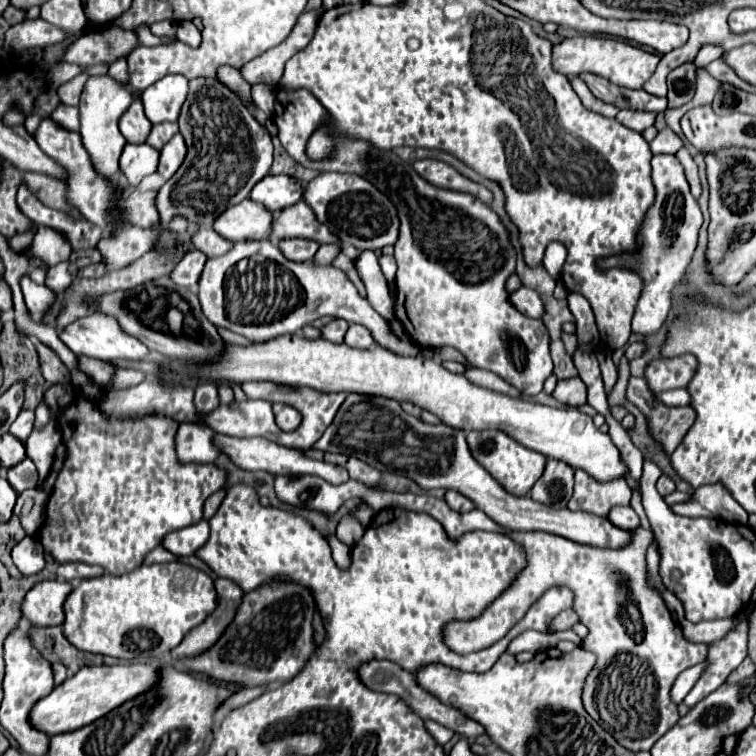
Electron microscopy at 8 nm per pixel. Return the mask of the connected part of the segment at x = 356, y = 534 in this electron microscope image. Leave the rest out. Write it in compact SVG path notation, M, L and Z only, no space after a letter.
M346 513L340 521L338 521L338 527L336 527L336 535L338 539L342 539L342 543L348 543L350 547L364 535L364 525L352 517L352 513Z

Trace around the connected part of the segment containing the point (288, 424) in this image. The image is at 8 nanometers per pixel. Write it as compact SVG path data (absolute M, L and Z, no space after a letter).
M274 403L274 415L276 415L276 423L282 431L294 431L298 429L302 415L290 407L290 405L282 405L282 403Z

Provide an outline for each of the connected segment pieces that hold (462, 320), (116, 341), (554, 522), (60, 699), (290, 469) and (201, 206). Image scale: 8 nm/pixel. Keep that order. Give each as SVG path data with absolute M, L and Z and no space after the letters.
M276 87L276 109L274 123L278 127L278 139L282 147L294 157L300 165L318 169L318 171L336 171L336 173L356 173L374 183L382 193L386 193L398 207L400 217L400 237L394 245L394 257L398 263L396 273L396 319L404 325L410 339L420 347L454 347L458 349L472 367L488 369L502 377L506 383L516 387L522 395L538 395L548 375L552 375L552 359L548 349L548 331L542 321L520 315L508 299L506 279L516 269L516 249L510 243L510 233L500 217L484 205L478 197L470 193L458 193L450 189L440 189L422 179L408 161L402 161L392 151L378 151L362 139L342 139L338 137L338 147L330 159L314 161L306 155L306 143L310 135L322 127L330 125L330 115L322 111L322 105L310 95L310 91L286 91L286 87Z
M90 313L60 333L60 341L76 355L76 357L94 357L94 359L144 359L148 355L148 349L132 335L126 335L118 321L102 315L102 313Z
M350 393L338 409L334 423L326 429L326 433L312 449L324 453L332 451L354 455L360 461L376 467L378 471L412 477L422 489L456 489L458 493L472 499L480 511L484 511L490 519L494 519L508 531L546 531L582 545L610 549L626 547L626 543L630 543L632 539L632 531L614 527L606 517L598 517L586 511L552 509L544 503L532 501L528 495L514 497L506 493L504 487L470 455L464 431L448 427L444 423L430 425L418 417L412 417L394 399Z
M158 663L148 665L114 665L114 667L82 667L74 677L56 685L48 697L42 697L30 711L30 723L34 729L46 735L68 733L90 725L108 711L122 705L126 699L134 699L158 681Z
M216 435L214 437L214 445L230 457L230 461L246 471L268 471L272 475L304 475L304 473L312 473L318 475L322 479L326 479L332 485L340 485L348 481L348 471L344 467L326 463L326 461L314 461L308 459L302 451L298 449L288 449L284 445L278 445L274 441L268 441L264 437L252 437L252 439L240 439L240 437L228 437L228 435Z
M192 79L178 125L188 151L182 167L158 189L156 207L162 223L150 229L128 227L114 237L100 239L96 249L102 253L104 265L110 271L122 269L148 253L150 243L154 243L154 239L158 239L158 235L162 235L168 223L178 215L198 227L212 225L226 207L246 199L252 187L270 171L272 139L266 127L252 117L252 113L226 85L214 79Z

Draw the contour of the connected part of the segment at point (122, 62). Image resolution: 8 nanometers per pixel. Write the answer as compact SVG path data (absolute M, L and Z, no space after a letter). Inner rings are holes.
M120 58L118 61L112 63L108 68L108 73L113 79L125 85L125 87L129 86L126 58Z

